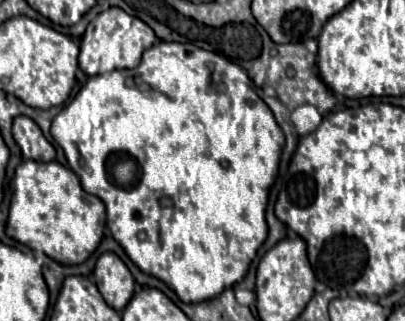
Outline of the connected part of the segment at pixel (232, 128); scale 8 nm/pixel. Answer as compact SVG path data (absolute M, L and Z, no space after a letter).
M163 40L155 42L149 50L145 50L145 58L137 68L113 70L109 74L91 76L87 84L77 92L77 96L53 118L51 136L63 148L69 168L77 174L83 190L103 200L107 208L107 228L111 236L119 242L119 246L125 250L125 254L131 258L131 262L141 272L165 282L181 298L181 302L199 304L217 298L225 288L231 288L245 278L249 264L257 254L257 248L267 238L265 208L269 200L269 190L277 178L279 158L285 138L273 118L273 112L255 94L253 84L241 66L225 60L215 52L205 52L193 44L163 42Z

